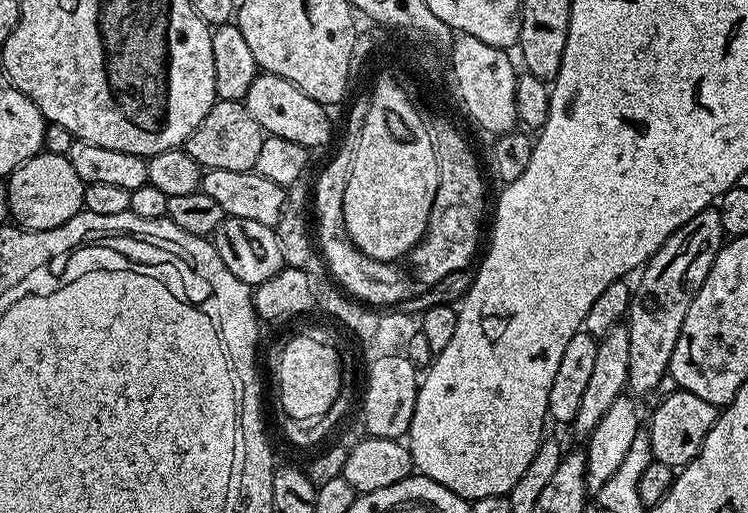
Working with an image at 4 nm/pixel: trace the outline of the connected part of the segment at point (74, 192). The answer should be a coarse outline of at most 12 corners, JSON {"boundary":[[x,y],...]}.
{"boundary":[[41,151],[6,183],[9,217],[29,232],[84,207],[67,156]]}

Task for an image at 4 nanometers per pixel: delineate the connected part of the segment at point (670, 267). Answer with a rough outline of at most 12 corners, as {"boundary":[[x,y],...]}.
{"boundary":[[715,207],[650,257],[628,306],[627,391],[668,376],[686,310],[726,243]]}

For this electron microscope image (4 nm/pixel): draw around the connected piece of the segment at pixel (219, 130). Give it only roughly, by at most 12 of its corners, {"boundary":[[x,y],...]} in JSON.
{"boundary":[[217,99],[182,146],[207,170],[251,172],[265,133]]}

